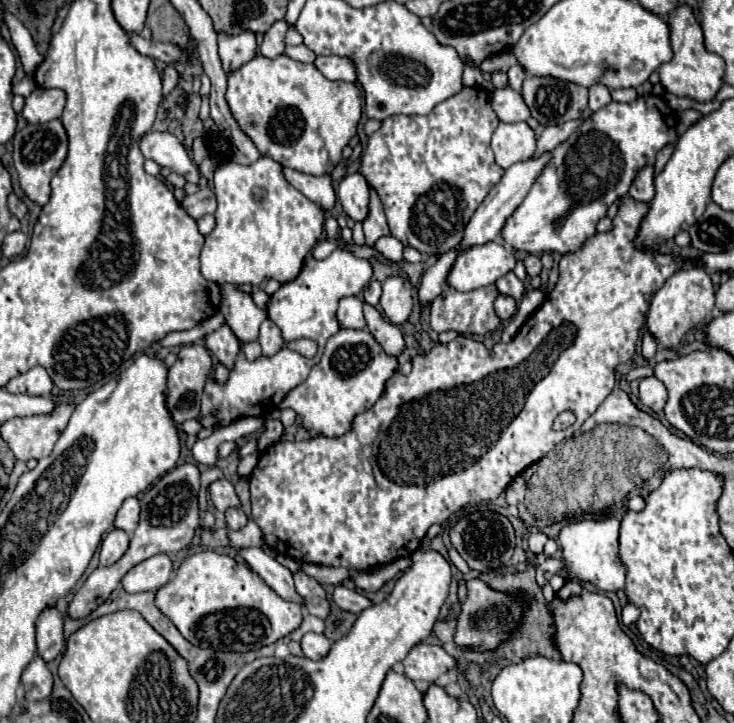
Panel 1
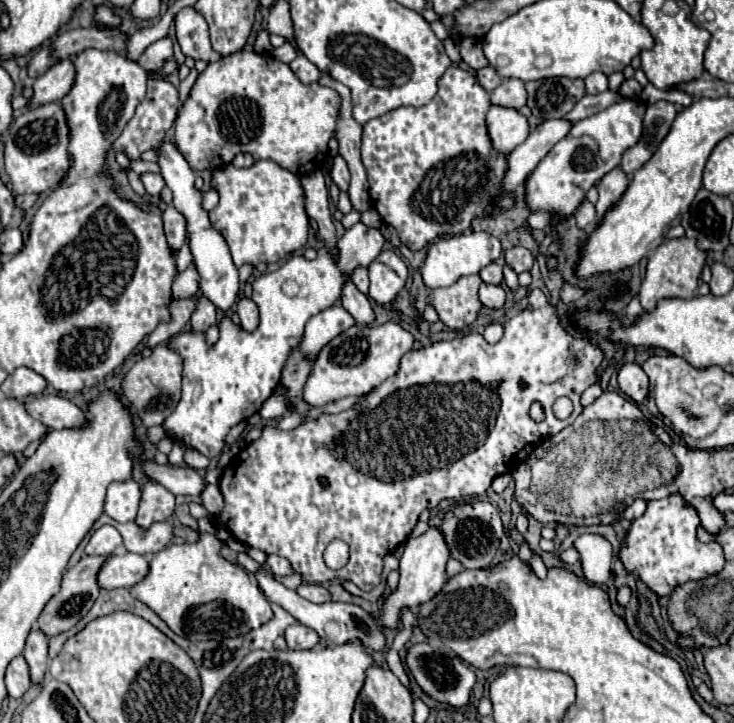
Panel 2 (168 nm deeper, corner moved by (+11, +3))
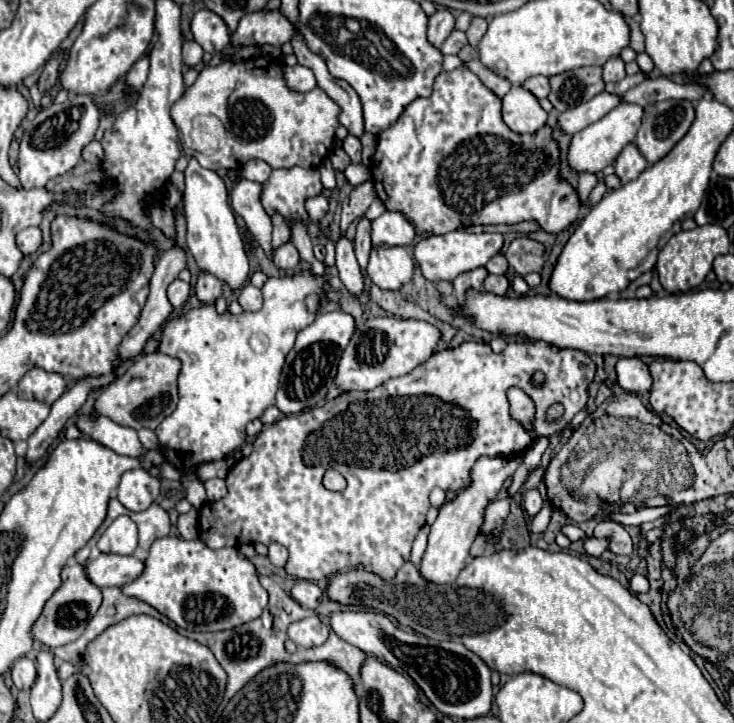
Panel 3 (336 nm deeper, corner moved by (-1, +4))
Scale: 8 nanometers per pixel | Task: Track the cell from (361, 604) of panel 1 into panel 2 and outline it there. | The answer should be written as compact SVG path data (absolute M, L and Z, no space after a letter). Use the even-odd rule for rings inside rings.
M302 583L302 585L296 589L296 593L298 593L300 597L312 601L312 603L326 603L326 601L330 601L330 593L328 593L324 587L316 585L316 583Z

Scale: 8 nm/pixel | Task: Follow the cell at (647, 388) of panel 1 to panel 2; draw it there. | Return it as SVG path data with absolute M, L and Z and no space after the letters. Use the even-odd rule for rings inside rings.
M624 363L618 369L618 387L636 403L642 403L648 397L648 377L636 363Z

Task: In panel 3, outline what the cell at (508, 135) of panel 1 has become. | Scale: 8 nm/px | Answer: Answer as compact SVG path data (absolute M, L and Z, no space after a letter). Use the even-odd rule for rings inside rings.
M512 86L512 90L502 98L502 118L516 134L534 134L546 124L546 112L522 86Z

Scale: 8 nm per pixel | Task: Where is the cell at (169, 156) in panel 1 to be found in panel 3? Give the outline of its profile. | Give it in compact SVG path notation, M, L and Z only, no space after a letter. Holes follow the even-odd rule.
M190 158L184 176L186 176L184 216L188 222L188 234L186 234L188 250L202 270L214 274L232 290L238 290L246 284L250 266L248 266L248 256L242 244L240 230L236 226L234 212L228 202L226 186L216 172L202 168L196 158Z

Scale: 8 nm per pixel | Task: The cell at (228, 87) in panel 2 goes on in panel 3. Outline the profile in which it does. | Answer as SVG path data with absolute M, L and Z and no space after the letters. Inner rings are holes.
M254 56L244 62L222 62L218 66L206 66L200 70L198 80L186 88L186 94L174 104L172 108L172 120L180 132L180 140L184 146L186 156L194 156L202 168L208 170L238 170L244 166L248 160L264 160L272 168L318 168L326 158L330 158L332 148L334 148L334 132L340 126L340 106L322 90L314 88L310 92L296 92L292 90L282 74L282 62L276 58L266 58L266 56ZM194 116L216 116L226 128L226 148L222 148L218 154L214 152L212 156L204 156L188 146L188 134L192 130L192 118Z

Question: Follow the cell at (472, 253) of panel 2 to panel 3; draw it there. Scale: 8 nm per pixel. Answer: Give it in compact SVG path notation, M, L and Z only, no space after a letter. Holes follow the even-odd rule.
M448 232L444 236L428 236L424 240L420 240L414 246L414 258L420 264L420 270L424 274L426 280L430 282L440 282L440 280L448 280L452 282L458 274L462 272L470 272L476 270L480 266L486 266L486 262L500 254L504 246L504 238L498 232L482 232L482 234L474 234L474 232Z

